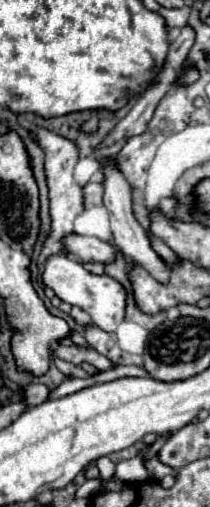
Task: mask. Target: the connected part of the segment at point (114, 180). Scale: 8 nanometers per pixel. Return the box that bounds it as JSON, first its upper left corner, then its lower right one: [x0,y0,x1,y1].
[101,160,169,282]

